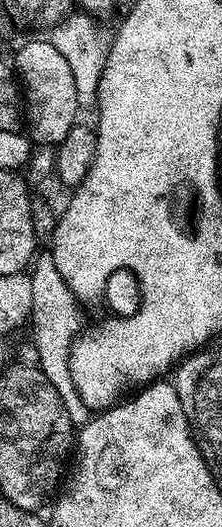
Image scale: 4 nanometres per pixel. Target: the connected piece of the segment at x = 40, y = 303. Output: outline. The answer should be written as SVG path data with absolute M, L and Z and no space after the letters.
M44 251L44 254L41 252L33 260L28 276L33 294L29 315L30 328L32 327L30 337L35 345L35 358L38 360L38 366L50 381L52 388L56 390L56 394L59 395L61 403L64 404L64 410L68 412L69 419L83 420L86 408L70 377L70 365L68 364L72 346L84 329L84 324L82 325L84 317L80 311L81 304L66 285L66 281L62 279L50 251Z

